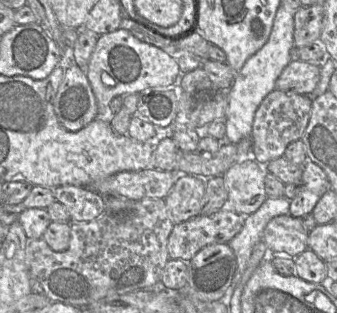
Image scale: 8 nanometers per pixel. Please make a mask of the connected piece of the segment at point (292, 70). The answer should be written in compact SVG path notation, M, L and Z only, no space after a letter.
M293 58L276 80L275 89L309 95L316 88L319 79L320 67L318 65Z

